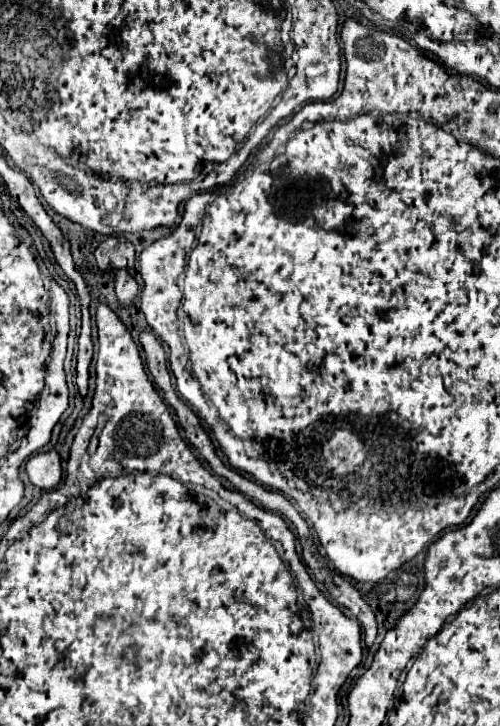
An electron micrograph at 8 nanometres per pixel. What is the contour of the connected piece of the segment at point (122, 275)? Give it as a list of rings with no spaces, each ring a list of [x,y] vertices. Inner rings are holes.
[[[118,271],[116,273],[116,295],[118,295],[118,301],[128,305],[128,303],[132,303],[138,297],[138,293],[140,293],[138,283],[128,275],[128,271]]]

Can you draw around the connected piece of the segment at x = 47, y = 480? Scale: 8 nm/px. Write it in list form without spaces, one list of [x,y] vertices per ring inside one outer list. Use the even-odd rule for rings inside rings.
[[[54,449],[48,453],[34,455],[26,465],[26,473],[28,473],[32,485],[38,489],[50,491],[50,489],[58,487],[58,483],[62,479],[60,455]]]

